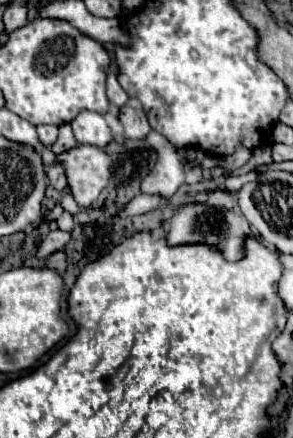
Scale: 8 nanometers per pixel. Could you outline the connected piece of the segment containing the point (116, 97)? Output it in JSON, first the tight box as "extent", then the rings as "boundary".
{"extent":[106,71,128,107],"boundary":[[[110,71],[110,73],[108,73],[106,95],[108,95],[108,101],[110,101],[112,105],[116,105],[116,107],[126,105],[126,101],[128,101],[128,95],[126,95],[126,91],[120,87],[120,83],[118,83],[118,79],[116,79],[116,73],[114,73],[114,71]]]}

